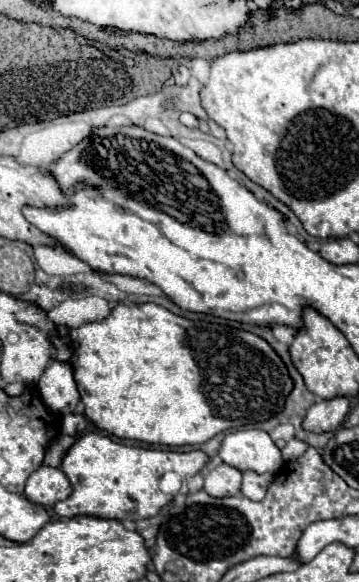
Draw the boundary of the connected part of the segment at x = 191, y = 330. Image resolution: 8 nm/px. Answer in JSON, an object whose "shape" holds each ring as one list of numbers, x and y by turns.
{"shape":[[118,303,110,311,110,315,106,319,94,321,94,323,84,323,78,329,70,329,68,339,72,343,72,357,70,357,68,363,74,369,74,379,76,379,80,397,82,397,86,417,98,429,108,431,110,435,120,437,120,439,138,439,138,441,146,441,150,445,172,445,172,447,198,445,198,443,204,443,204,441,212,439,214,435,218,435,222,431,270,419,272,415,282,411,284,401,286,401,288,393,292,391,292,379,290,379,290,375,286,371,286,365,282,363,282,359,274,353,274,349,262,337,258,337,254,333,248,333,248,331,242,331,242,329,232,329,228,325,184,319,184,317,174,315,172,311,168,311,168,309,164,309,164,307,156,305,156,303,142,303,142,305]]}

